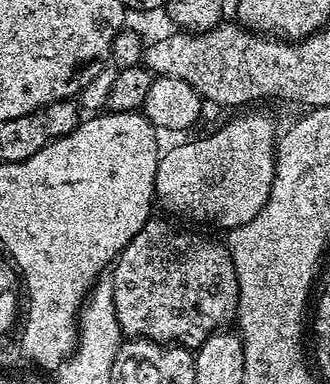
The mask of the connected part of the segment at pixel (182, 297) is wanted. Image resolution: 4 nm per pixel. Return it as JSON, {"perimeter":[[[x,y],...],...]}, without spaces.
{"perimeter":[[[150,219],[135,232],[135,236],[123,248],[111,266],[115,316],[126,339],[146,338],[152,342],[196,348],[202,346],[212,334],[234,321],[239,304],[239,280],[235,276],[235,264],[228,249],[209,238],[195,234],[171,235],[167,222]]]}

